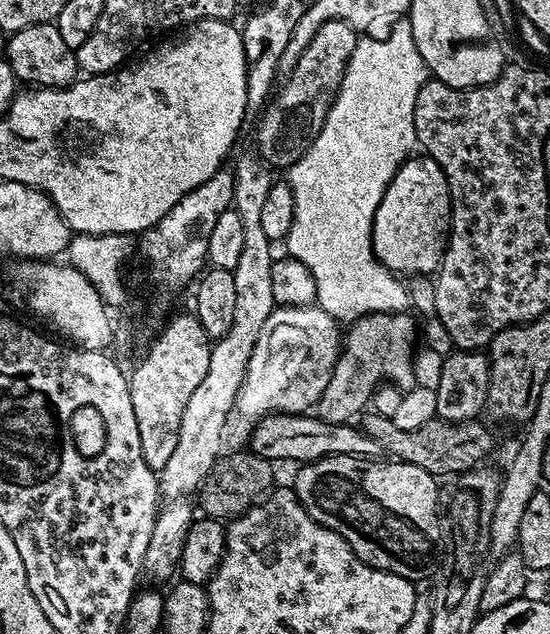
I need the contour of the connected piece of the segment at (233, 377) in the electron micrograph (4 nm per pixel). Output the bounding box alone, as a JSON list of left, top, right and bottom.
[158,152,277,501]

